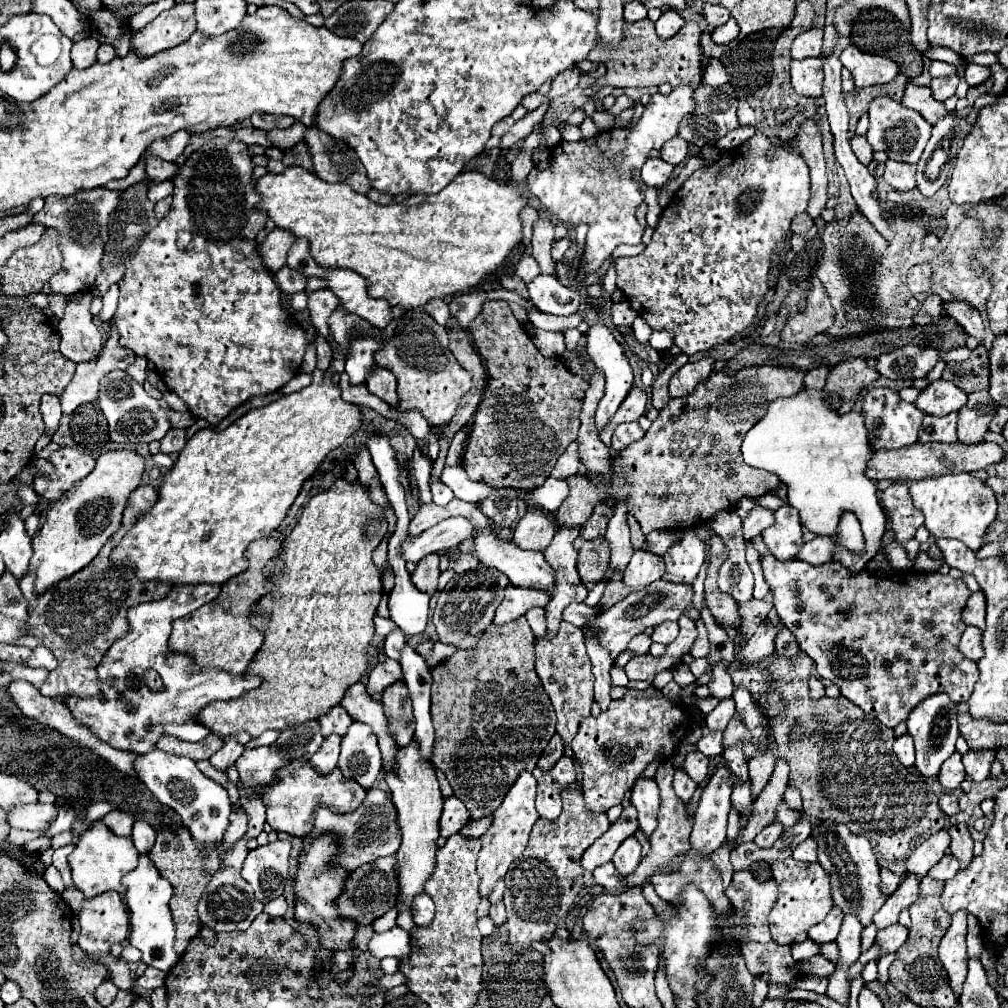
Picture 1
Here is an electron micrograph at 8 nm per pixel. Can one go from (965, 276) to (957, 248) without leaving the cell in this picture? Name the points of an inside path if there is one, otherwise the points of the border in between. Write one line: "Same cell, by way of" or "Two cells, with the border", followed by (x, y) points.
Same cell, by way of (956, 262)

